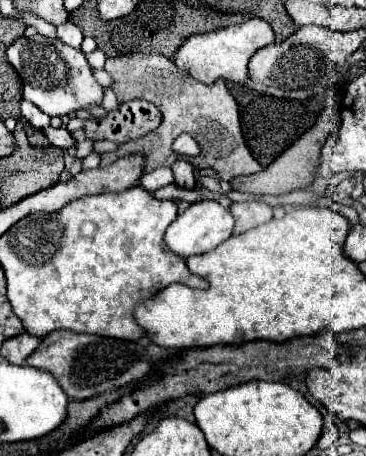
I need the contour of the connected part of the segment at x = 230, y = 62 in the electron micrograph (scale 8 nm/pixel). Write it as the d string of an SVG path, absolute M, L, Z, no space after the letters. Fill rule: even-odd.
M246 19L244 23L230 25L212 33L200 33L188 37L182 47L174 55L174 63L190 73L196 81L212 85L218 79L234 81L234 83L244 83L248 79L248 61L250 57L262 49L274 43L274 31L264 19Z

